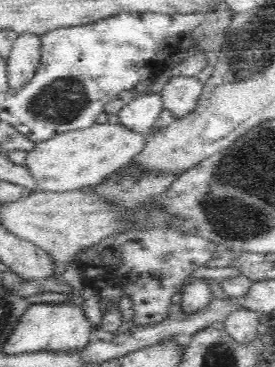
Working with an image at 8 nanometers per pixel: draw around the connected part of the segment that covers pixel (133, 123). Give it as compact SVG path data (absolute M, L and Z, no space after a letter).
M159 94L135 96L119 110L122 127L140 135L148 135L156 125L163 103Z

